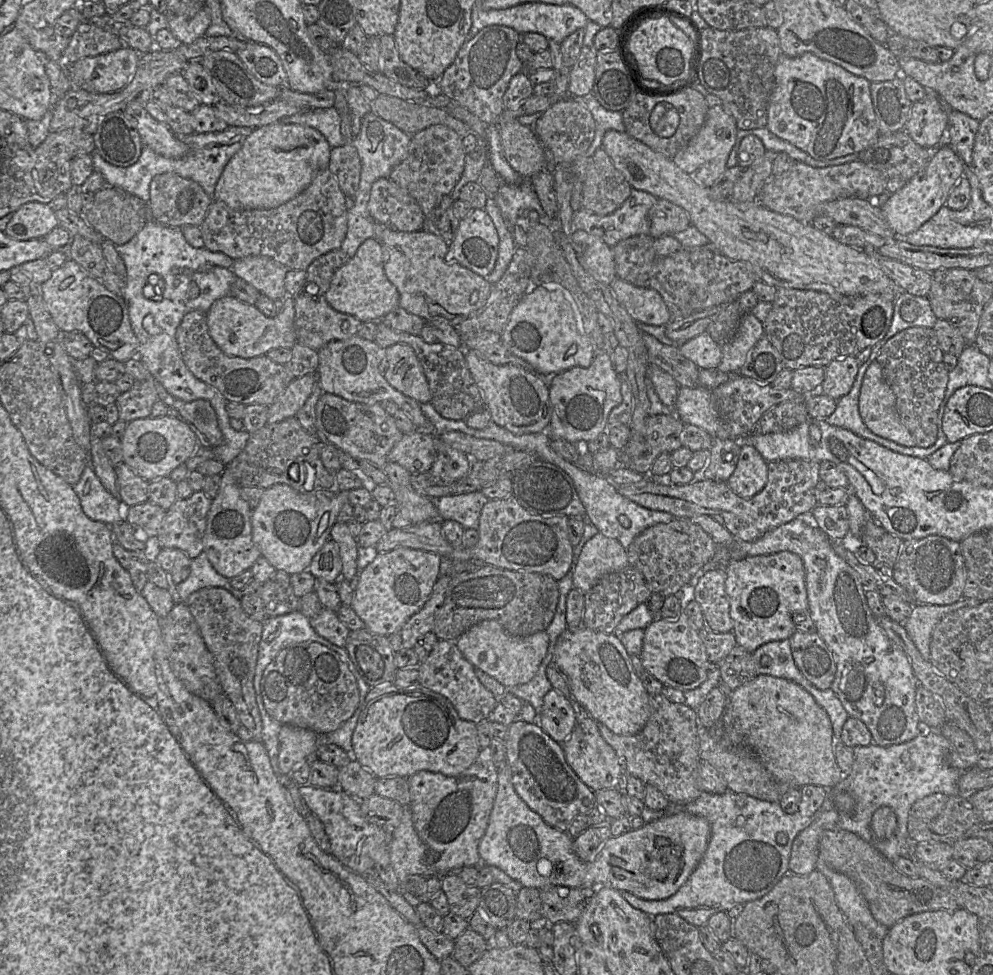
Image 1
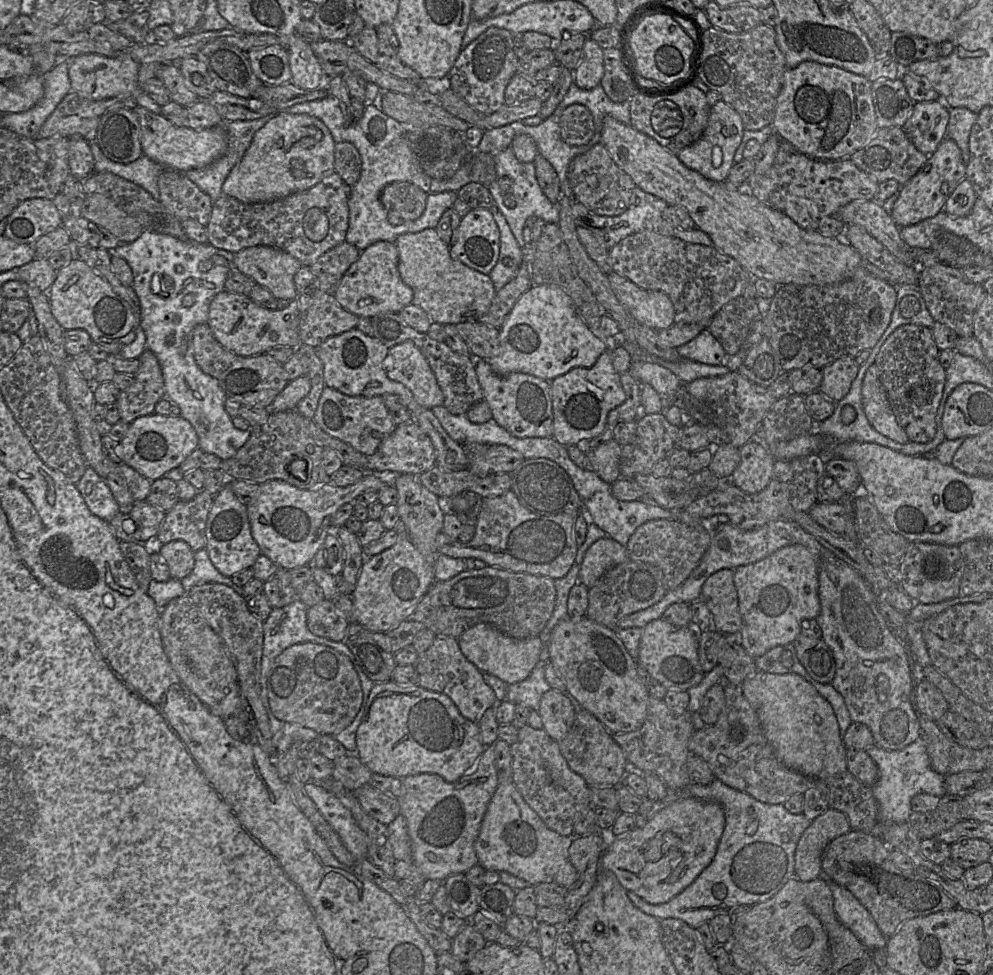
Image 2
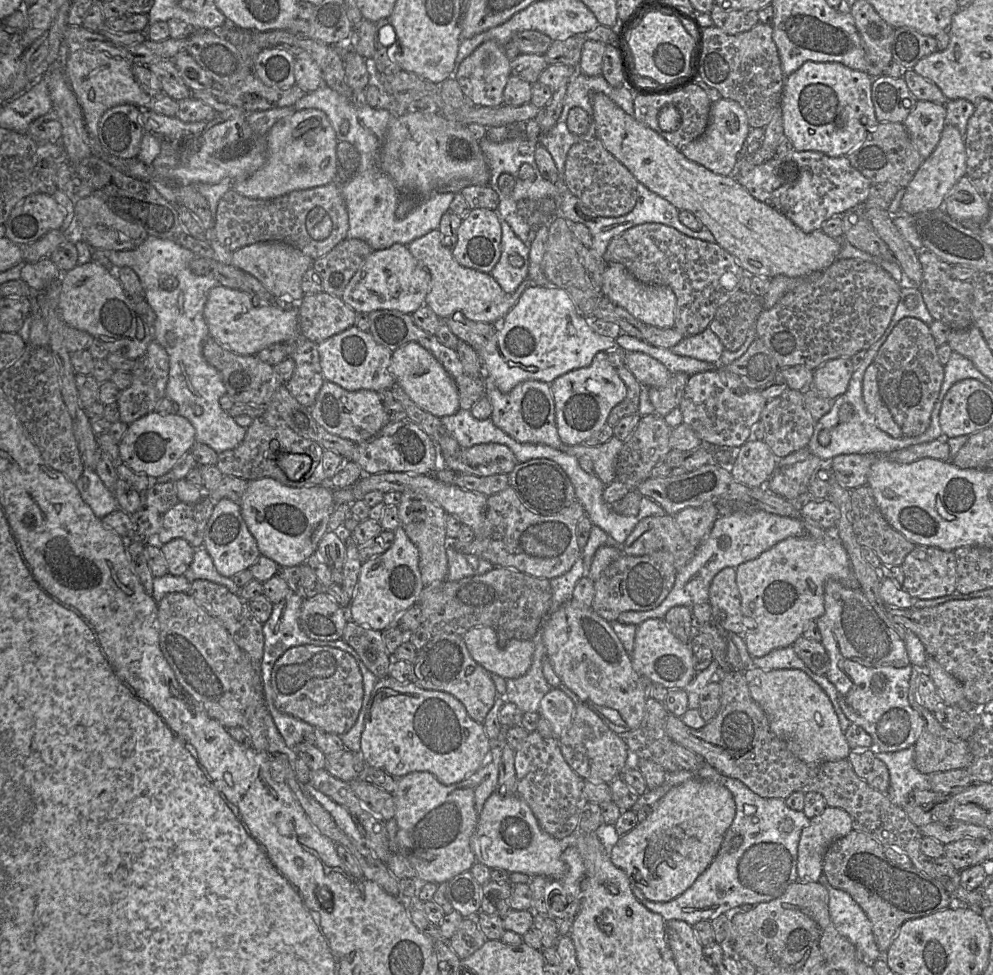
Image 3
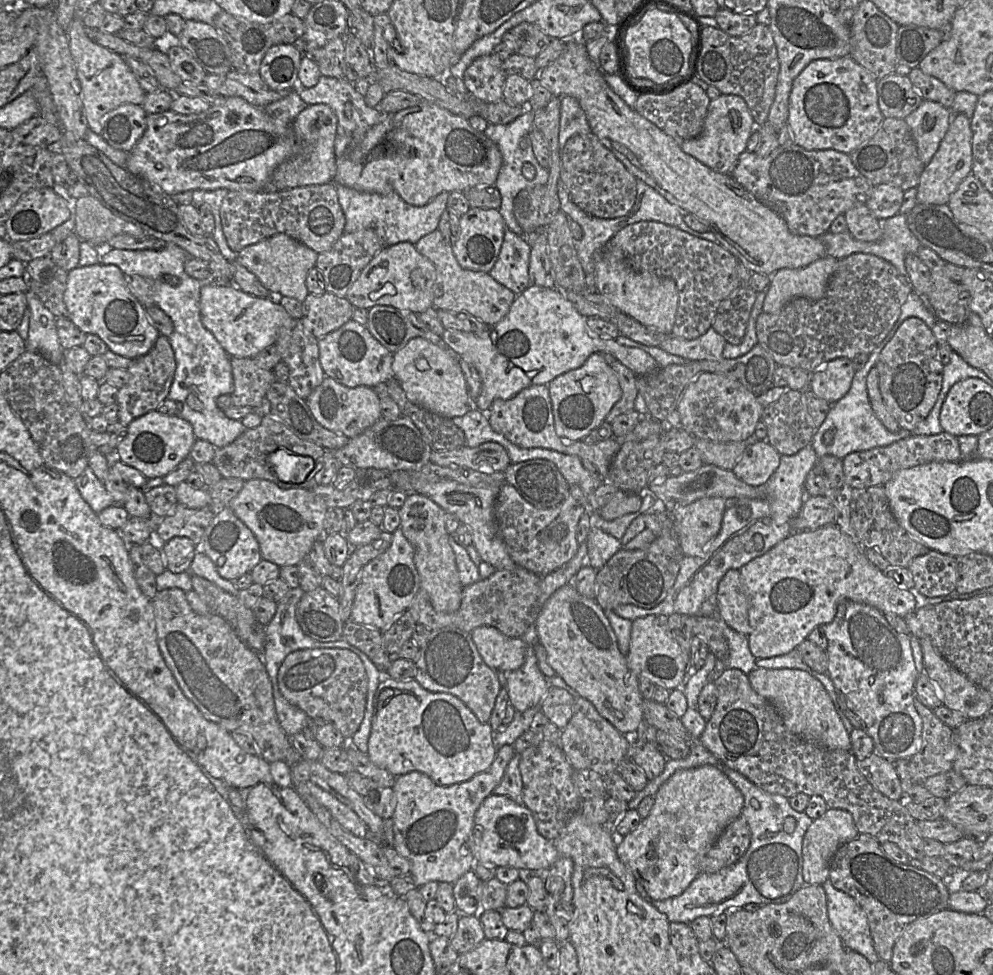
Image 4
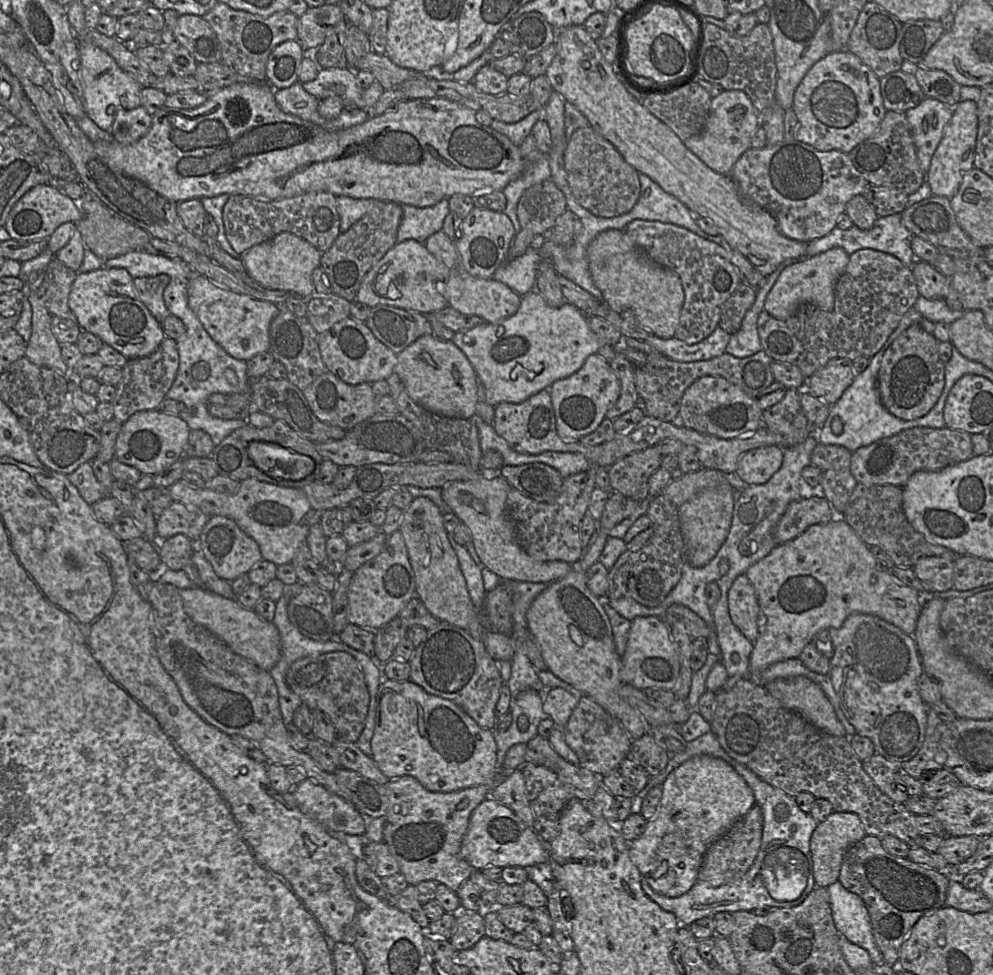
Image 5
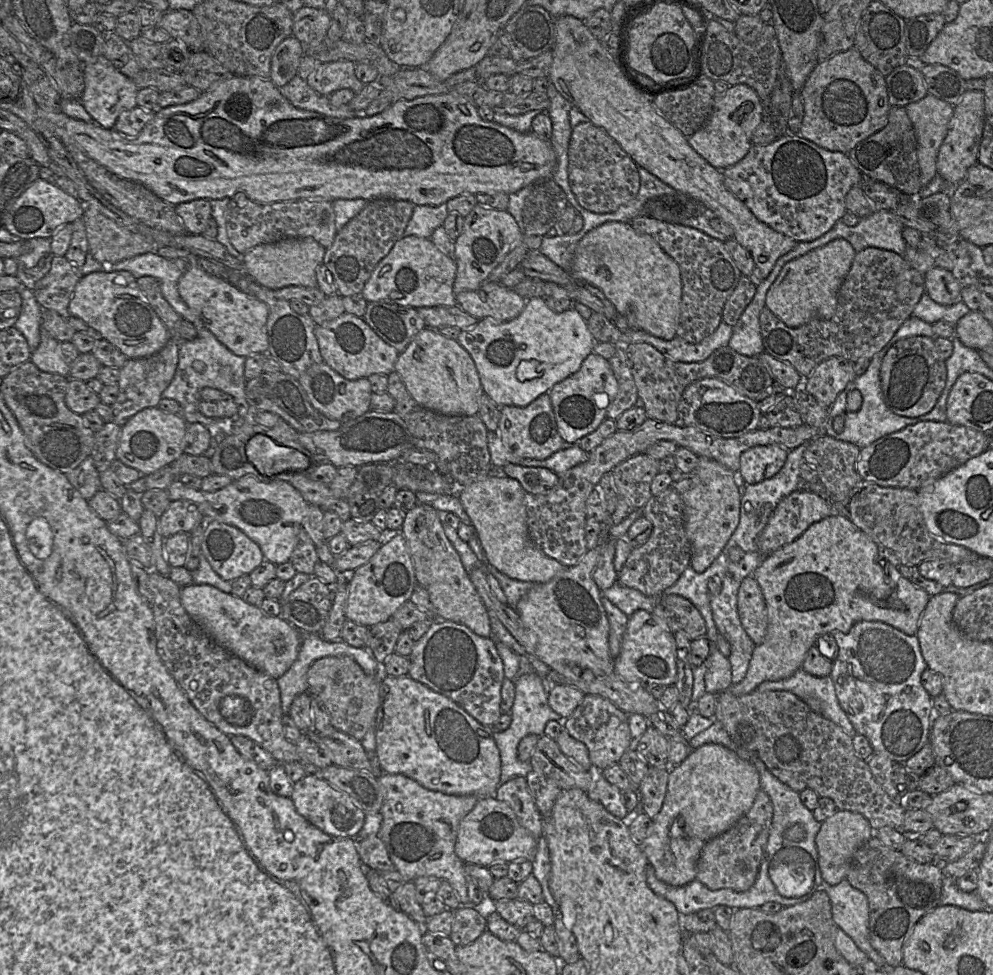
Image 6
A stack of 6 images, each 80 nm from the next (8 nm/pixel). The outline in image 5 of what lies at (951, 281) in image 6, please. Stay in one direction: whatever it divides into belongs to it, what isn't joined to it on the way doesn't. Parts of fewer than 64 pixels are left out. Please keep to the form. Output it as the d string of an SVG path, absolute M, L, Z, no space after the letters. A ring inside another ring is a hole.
M915 260L911 269L920 296L929 300L945 297L946 288L948 288L951 278L947 278L934 266L921 260Z

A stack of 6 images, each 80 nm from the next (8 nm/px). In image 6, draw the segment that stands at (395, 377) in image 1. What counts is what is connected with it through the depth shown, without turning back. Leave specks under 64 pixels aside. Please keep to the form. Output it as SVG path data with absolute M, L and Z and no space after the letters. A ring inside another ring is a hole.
M437 329L421 330L398 356L396 372L401 376L409 394L422 407L445 416L474 416L478 414L479 399L484 392L471 355L457 340L443 336Z

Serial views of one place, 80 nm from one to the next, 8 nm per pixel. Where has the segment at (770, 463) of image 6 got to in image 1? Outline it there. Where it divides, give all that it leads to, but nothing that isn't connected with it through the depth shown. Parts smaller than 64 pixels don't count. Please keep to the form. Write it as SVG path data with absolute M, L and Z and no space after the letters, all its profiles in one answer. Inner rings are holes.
M742 445L736 469L727 481L731 490L748 499L765 487L767 479L768 462L753 446Z

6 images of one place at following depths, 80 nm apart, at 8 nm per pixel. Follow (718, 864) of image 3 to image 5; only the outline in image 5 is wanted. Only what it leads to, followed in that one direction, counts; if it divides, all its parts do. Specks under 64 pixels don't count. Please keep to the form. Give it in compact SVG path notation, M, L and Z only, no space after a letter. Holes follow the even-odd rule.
M732 759L732 767L752 789L755 805L761 808L763 814L761 846L748 871L739 879L721 886L697 880L687 892L678 897L656 893L641 875L641 887L645 894L663 910L673 913L681 926L688 927L693 921L713 916L717 912L752 911L764 906L793 907L799 905L815 888L810 839L818 825L816 820L798 807L794 796L762 781L745 765Z

